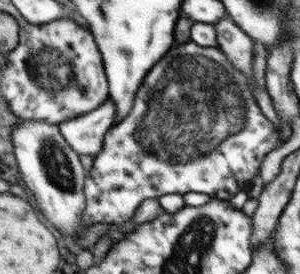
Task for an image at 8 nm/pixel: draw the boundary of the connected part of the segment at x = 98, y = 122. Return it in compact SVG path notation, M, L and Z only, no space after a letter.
M107 97L101 106L77 118L58 124L65 140L78 152L95 156L103 146L104 136L116 119L117 107L111 97Z

